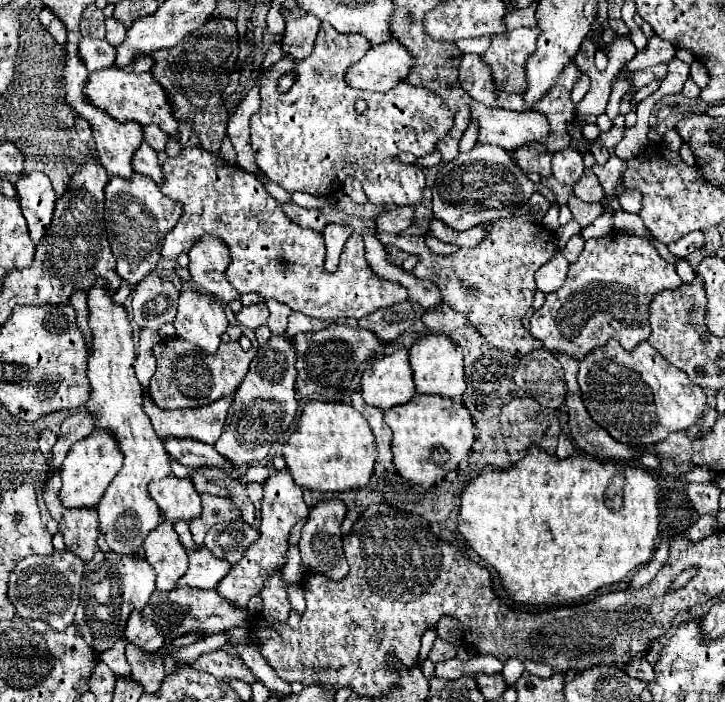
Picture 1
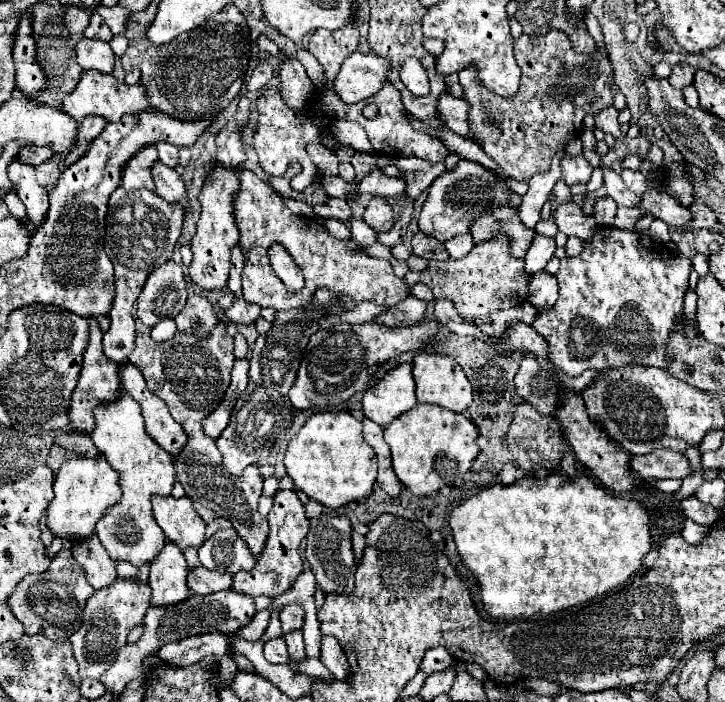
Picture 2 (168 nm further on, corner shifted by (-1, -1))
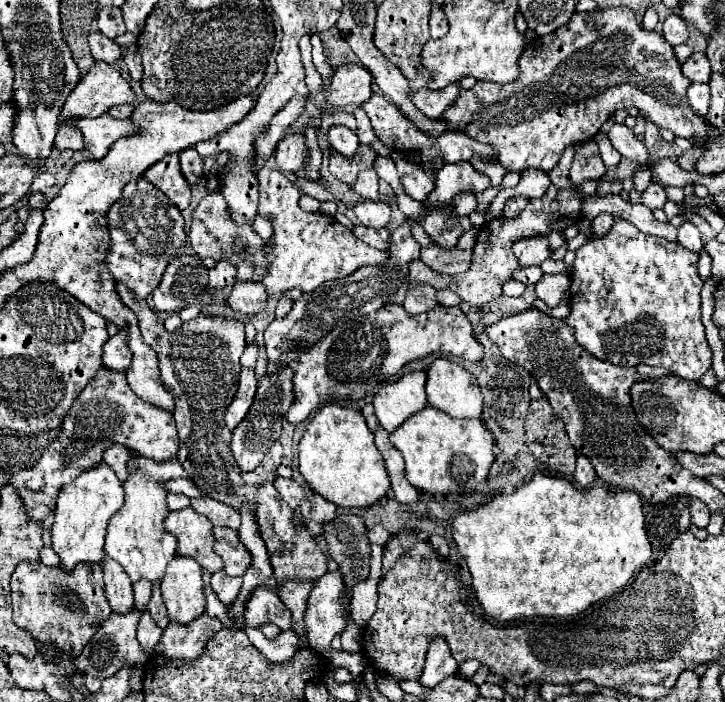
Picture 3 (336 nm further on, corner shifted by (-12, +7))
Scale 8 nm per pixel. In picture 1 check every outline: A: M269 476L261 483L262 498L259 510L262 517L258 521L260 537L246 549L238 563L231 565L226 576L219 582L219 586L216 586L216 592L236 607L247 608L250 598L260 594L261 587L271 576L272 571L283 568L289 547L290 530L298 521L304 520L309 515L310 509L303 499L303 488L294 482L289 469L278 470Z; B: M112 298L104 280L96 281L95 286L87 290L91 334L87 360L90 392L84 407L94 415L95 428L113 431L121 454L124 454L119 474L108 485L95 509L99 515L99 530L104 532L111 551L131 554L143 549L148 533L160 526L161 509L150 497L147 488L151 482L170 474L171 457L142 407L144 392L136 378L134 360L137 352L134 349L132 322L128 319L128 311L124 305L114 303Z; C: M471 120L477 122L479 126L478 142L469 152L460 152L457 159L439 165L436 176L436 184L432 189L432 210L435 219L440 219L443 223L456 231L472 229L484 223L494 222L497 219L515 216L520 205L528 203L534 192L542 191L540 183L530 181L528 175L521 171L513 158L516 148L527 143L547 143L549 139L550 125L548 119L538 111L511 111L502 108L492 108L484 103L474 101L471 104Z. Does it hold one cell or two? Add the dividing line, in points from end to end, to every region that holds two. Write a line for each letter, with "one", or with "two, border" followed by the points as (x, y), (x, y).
A: one
B: one
C: two, border (477, 143), (494, 143), (512, 152)

